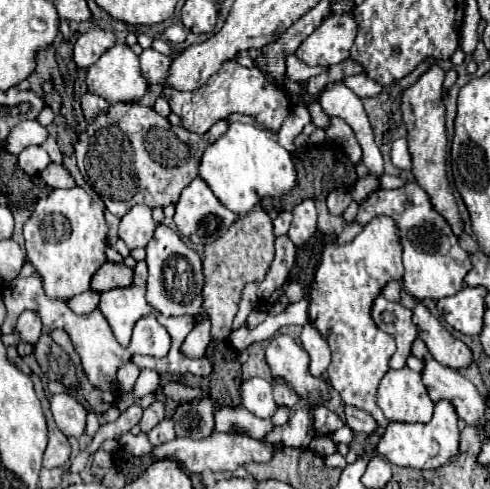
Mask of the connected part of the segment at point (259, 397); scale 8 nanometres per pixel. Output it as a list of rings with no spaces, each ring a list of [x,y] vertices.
[[[253,377],[253,379],[243,381],[241,399],[243,399],[243,407],[249,409],[251,413],[255,413],[257,417],[269,419],[277,411],[277,405],[273,401],[271,383],[261,377]]]

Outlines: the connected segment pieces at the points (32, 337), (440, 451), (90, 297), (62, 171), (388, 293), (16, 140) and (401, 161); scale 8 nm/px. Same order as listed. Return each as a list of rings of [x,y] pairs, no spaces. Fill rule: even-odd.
[[[23,311],[19,315],[19,321],[17,321],[17,327],[15,327],[19,333],[21,333],[21,339],[35,345],[39,335],[41,335],[41,321],[39,321],[39,315],[35,311]]]
[[[437,401],[435,413],[429,423],[389,423],[387,433],[379,439],[379,453],[399,465],[399,467],[415,467],[415,469],[435,469],[449,463],[459,453],[459,429],[457,429],[457,413],[449,401]]]
[[[89,289],[89,291],[83,291],[83,293],[75,295],[75,297],[71,297],[67,303],[69,303],[69,307],[71,307],[77,315],[87,315],[87,313],[91,313],[91,311],[97,309],[99,293],[95,293],[93,289]]]
[[[49,163],[47,169],[43,169],[41,177],[51,187],[59,187],[59,189],[75,187],[75,179],[71,177],[71,173],[61,163]]]
[[[389,281],[383,291],[381,291],[383,297],[387,297],[389,301],[399,301],[399,295],[401,295],[401,283],[399,281]]]
[[[21,121],[9,135],[5,149],[9,153],[21,153],[29,145],[41,145],[49,137],[47,129],[39,121]]]
[[[397,139],[393,143],[391,159],[393,159],[395,167],[399,167],[399,169],[411,169],[411,157],[407,155],[407,141],[405,139]]]

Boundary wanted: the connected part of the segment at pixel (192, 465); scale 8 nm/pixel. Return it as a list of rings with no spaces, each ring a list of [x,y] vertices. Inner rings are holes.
[[[213,433],[207,439],[191,439],[191,437],[177,437],[173,441],[167,441],[159,447],[153,449],[153,455],[157,459],[175,459],[179,461],[187,471],[191,473],[203,473],[205,469],[209,471],[235,471],[241,465],[247,465],[251,461],[257,463],[267,463],[275,453],[275,447],[267,441],[257,441],[247,435],[231,435],[231,433]]]

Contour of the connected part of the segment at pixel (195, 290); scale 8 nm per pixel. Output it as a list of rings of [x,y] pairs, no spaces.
[[[157,225],[153,239],[149,241],[147,249],[147,303],[167,317],[191,315],[195,321],[205,321],[207,313],[203,309],[203,273],[201,273],[201,259],[199,255],[189,249],[181,237],[169,229],[167,225]]]

